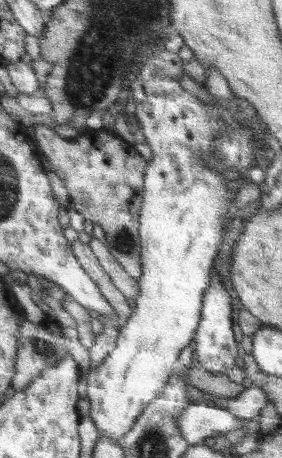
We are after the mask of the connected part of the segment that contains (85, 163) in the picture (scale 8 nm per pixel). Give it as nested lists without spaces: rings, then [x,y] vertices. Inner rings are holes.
[[[37,124],[34,128],[39,150],[69,191],[70,206],[84,219],[103,228],[109,252],[125,272],[138,281],[143,272],[138,225],[148,162],[126,140],[109,131],[90,129],[74,139],[65,140],[45,124]]]

